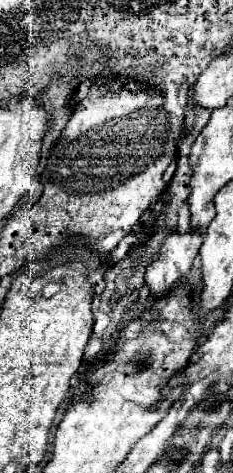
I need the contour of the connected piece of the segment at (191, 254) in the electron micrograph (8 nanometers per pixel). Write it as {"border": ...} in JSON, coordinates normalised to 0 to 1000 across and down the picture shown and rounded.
{"border":[[[725,488],[708,510],[682,522],[682,543],[657,548],[631,564],[622,594],[648,607],[648,619],[691,628],[725,607],[760,607],[820,573],[828,552],[854,535],[871,501],[854,488]]]}

